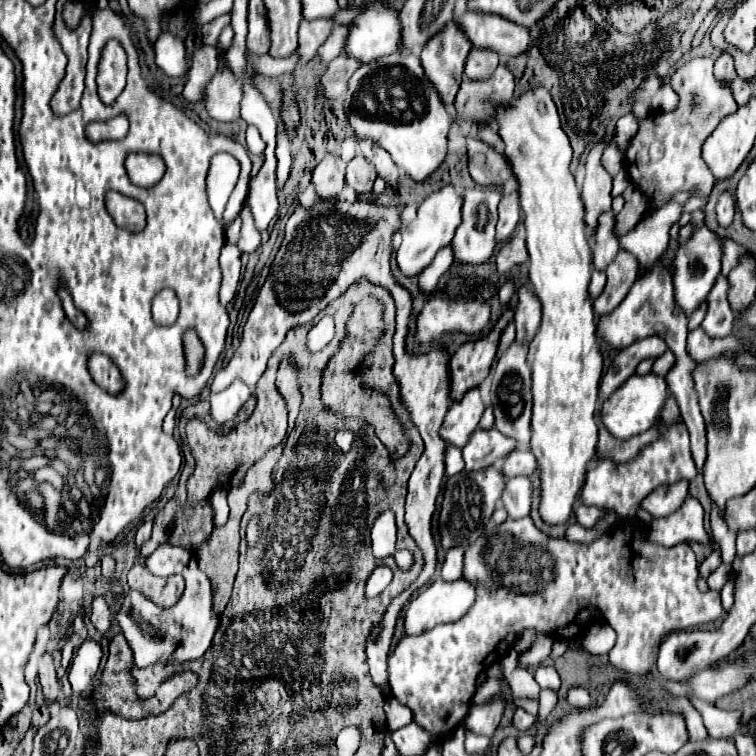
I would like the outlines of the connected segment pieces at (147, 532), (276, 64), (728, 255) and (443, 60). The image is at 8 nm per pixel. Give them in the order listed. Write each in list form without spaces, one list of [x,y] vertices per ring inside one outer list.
[[[146,521],[144,522],[136,531],[136,535],[134,537],[134,543],[136,544],[136,547],[140,549],[140,547],[148,541],[151,537],[152,533],[152,521]]]
[[[245,51],[245,57],[249,64],[259,73],[276,77],[284,73],[293,72],[298,62],[298,53],[294,51],[290,57],[284,59],[274,59],[269,54],[255,56]]]
[[[724,239],[722,241],[722,273],[728,273],[734,265],[738,265],[738,257],[742,257],[742,253],[746,253],[746,249],[742,249],[732,239]]]
[[[452,21],[448,29],[442,29],[438,37],[432,37],[430,43],[424,45],[420,55],[424,75],[438,91],[450,115],[454,115],[454,97],[460,87],[468,51],[470,51],[470,41],[462,37],[462,31]]]

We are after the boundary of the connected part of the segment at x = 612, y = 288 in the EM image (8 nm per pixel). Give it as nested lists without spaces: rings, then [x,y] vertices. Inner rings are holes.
[[[620,249],[616,259],[606,267],[608,281],[606,281],[602,295],[594,301],[596,315],[610,313],[610,309],[618,307],[618,303],[626,297],[632,283],[636,281],[636,271],[638,271],[636,257],[632,253]]]

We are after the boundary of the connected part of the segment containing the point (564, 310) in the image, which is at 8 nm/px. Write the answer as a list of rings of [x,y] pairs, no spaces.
[[[544,87],[530,89],[514,99],[510,109],[498,113],[498,135],[502,137],[506,157],[514,169],[520,183],[520,205],[524,211],[526,225],[526,245],[530,253],[530,285],[542,307],[542,325],[530,343],[528,365],[532,371],[532,453],[540,471],[540,517],[546,525],[564,525],[570,519],[574,501],[586,479],[586,467],[596,455],[598,427],[594,423],[594,407],[598,399],[598,383],[602,377],[602,355],[596,343],[594,311],[588,293],[590,273],[592,273],[592,253],[586,237],[584,213],[580,193],[570,175],[572,147],[566,133],[560,127],[558,109]]]

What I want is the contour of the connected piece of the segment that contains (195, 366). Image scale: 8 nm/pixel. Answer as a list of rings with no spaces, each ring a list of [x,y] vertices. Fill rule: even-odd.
[[[188,330],[184,335],[184,355],[188,361],[188,371],[196,373],[202,367],[202,357],[204,357],[204,347],[198,339],[194,330]]]

